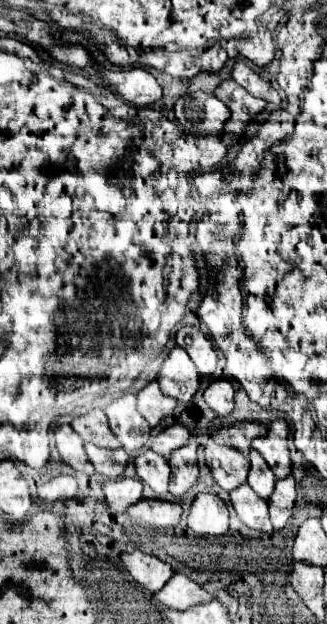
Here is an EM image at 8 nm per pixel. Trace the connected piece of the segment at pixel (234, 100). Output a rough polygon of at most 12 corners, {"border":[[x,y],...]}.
{"border":[[234,79],[222,81],[214,95],[232,115],[226,133],[240,135],[266,107]]}

